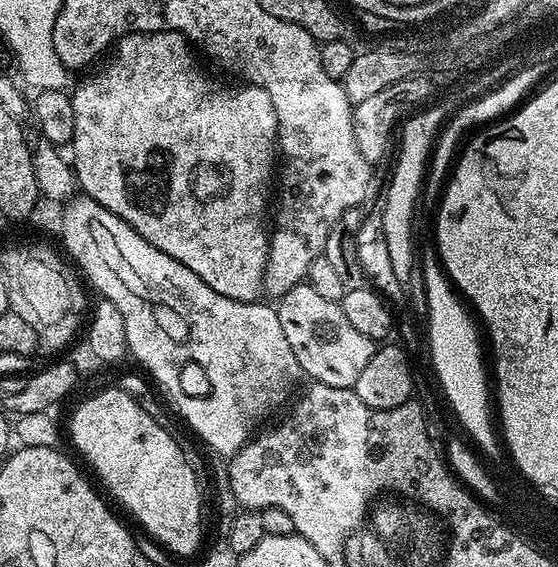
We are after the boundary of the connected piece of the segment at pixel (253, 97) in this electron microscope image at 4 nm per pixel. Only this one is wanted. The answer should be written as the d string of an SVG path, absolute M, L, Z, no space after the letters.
M170 29L128 33L116 42L112 50L113 58L102 69L95 70L90 77L85 77L78 83L77 90L71 93L74 115L71 164L75 181L84 196L90 197L95 203L107 207L107 211L122 217L135 232L143 235L143 239L147 239L147 243L151 243L151 247L163 251L163 255L171 255L171 259L195 271L195 275L199 275L199 279L203 279L203 283L207 283L211 291L219 291L219 295L227 295L227 299L253 303L262 296L265 264L269 258L269 233L265 208L268 205L270 208L271 205L271 182L275 177L275 154L278 152L275 107L267 91L263 91L260 85L248 83L216 85L197 66L192 48L194 49L194 46L188 37Z

